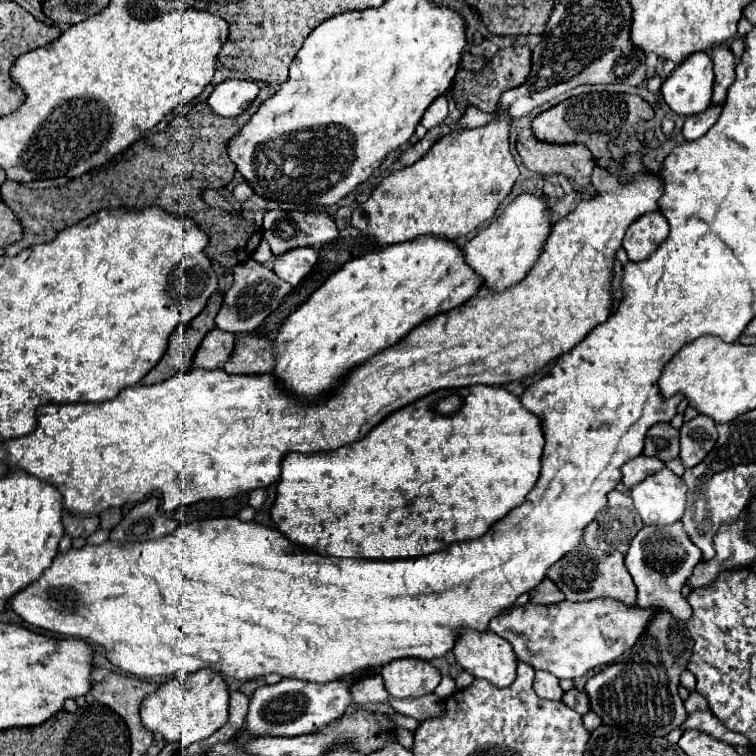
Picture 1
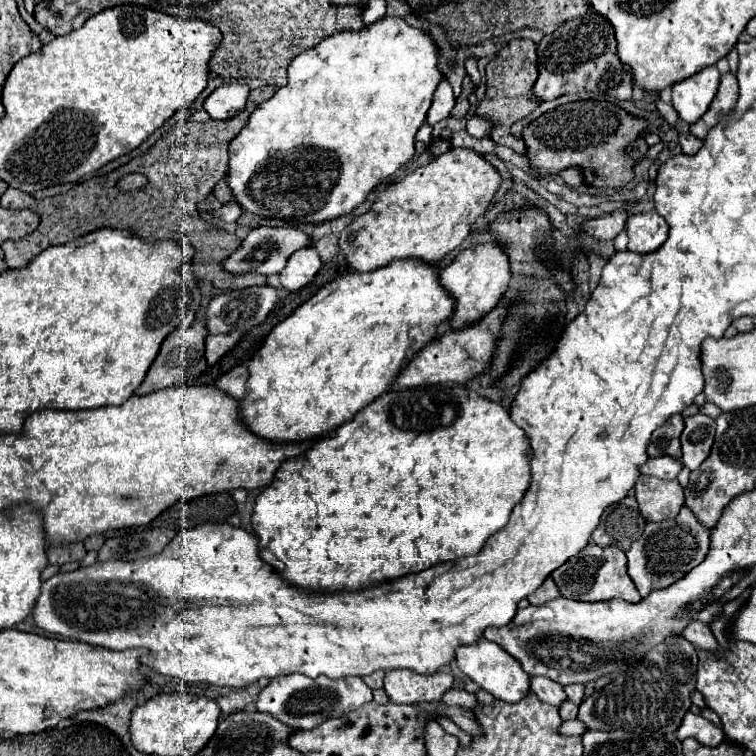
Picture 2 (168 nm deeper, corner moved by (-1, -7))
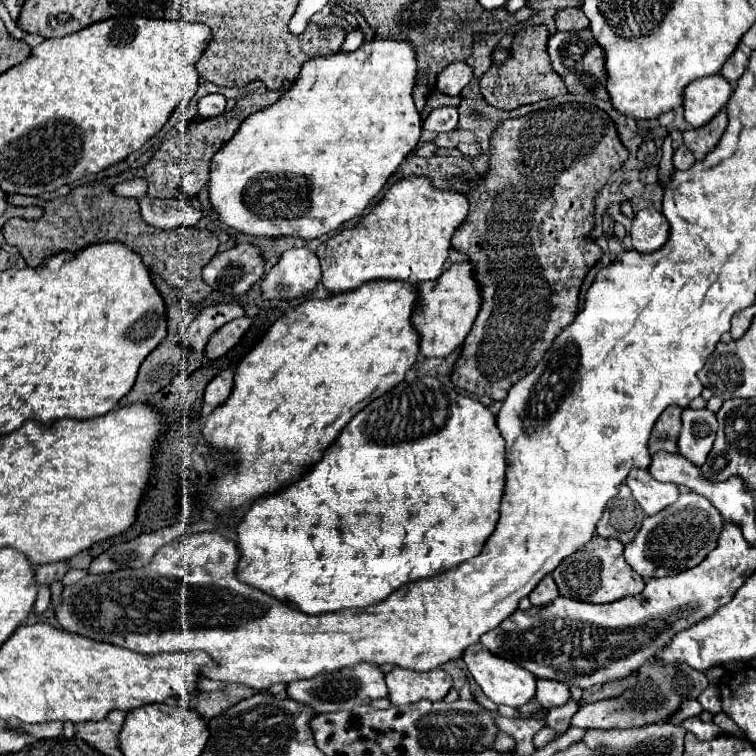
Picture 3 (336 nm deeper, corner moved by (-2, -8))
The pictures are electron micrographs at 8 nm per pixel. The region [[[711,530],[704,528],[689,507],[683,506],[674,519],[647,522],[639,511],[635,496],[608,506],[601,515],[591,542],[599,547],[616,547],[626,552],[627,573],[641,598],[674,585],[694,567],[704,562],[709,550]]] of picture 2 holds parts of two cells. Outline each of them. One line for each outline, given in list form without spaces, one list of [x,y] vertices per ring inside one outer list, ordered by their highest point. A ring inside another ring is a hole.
[[[625,496],[604,510],[591,535],[591,542],[599,547],[616,547],[628,552],[632,543],[642,535],[645,525],[647,521],[639,511],[635,496]]]
[[[683,506],[674,519],[647,522],[642,535],[632,543],[627,558],[627,573],[641,598],[674,585],[694,567],[704,562],[709,550],[711,530],[704,528],[689,507]]]

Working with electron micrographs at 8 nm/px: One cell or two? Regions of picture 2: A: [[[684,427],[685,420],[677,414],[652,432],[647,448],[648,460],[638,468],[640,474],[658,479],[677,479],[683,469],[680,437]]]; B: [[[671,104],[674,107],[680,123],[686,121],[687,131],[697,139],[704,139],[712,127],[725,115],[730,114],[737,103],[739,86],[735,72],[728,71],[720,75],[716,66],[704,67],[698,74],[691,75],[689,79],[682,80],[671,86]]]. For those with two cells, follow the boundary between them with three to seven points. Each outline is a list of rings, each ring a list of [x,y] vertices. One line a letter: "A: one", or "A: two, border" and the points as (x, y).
A: two, border (648, 458), (668, 454), (680, 460)
B: two, border (721, 76), (715, 95), (707, 109), (697, 120), (687, 125)

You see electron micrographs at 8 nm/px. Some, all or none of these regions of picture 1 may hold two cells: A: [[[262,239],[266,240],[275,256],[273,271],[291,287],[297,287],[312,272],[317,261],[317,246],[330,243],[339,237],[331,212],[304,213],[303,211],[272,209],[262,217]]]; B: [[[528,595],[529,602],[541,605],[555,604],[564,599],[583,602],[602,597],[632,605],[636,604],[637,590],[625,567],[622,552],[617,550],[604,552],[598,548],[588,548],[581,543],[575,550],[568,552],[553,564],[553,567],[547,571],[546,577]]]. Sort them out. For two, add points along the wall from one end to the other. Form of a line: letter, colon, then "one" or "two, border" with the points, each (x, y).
A: two, border (316, 248), (311, 245), (293, 247), (275, 256)
B: two, border (546, 577), (550, 579), (565, 598)

